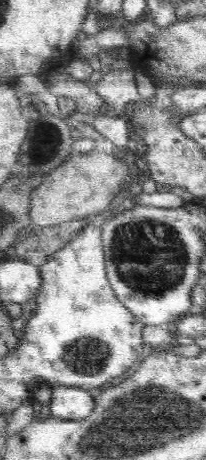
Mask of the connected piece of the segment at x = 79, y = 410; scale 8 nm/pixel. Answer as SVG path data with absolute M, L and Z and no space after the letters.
M59 386L52 388L49 411L53 418L87 418L94 409L93 391L82 387Z

